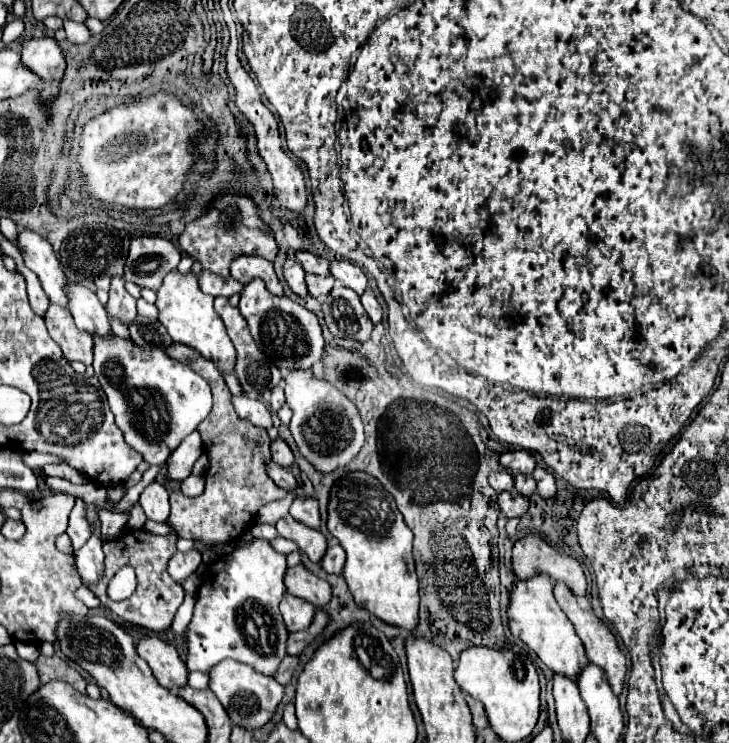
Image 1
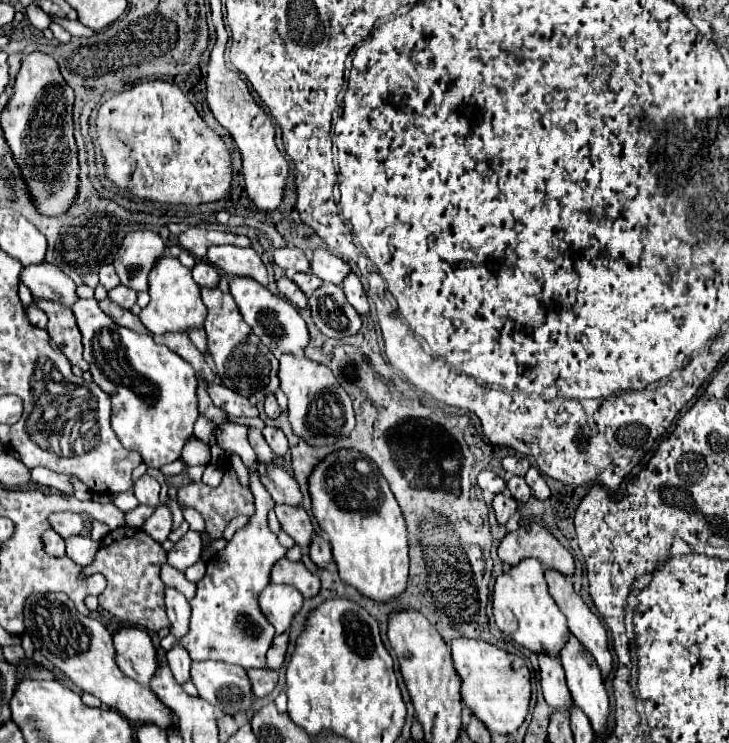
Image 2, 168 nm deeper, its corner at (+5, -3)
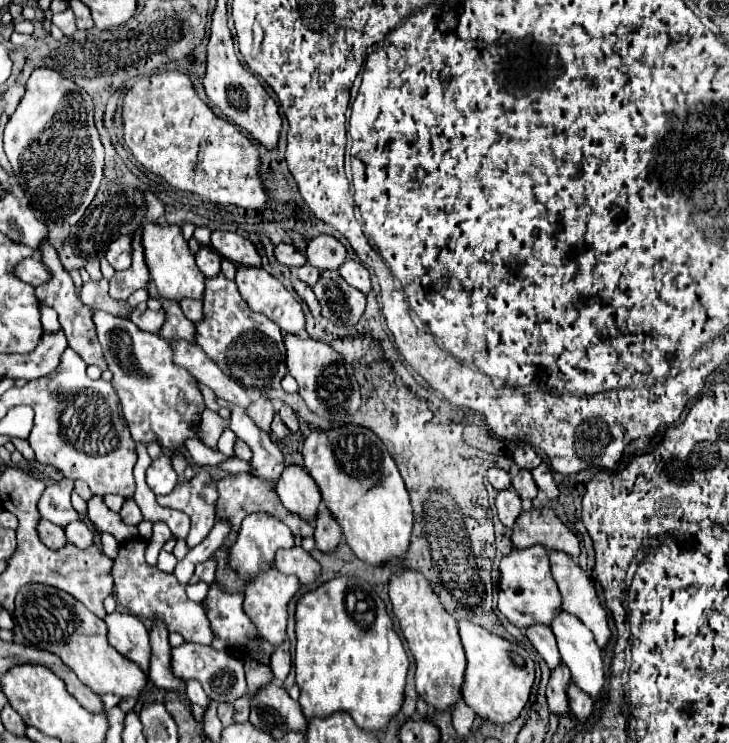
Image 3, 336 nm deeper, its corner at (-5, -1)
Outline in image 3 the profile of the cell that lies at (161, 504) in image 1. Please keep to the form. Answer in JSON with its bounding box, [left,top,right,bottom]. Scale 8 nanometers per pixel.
[147,455,177,495]

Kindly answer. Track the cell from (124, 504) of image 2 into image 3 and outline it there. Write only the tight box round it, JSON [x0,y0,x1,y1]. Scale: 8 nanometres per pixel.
[156,470,215,547]

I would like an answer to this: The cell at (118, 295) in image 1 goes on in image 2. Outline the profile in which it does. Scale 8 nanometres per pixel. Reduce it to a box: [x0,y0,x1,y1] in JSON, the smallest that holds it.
[99,263,119,291]

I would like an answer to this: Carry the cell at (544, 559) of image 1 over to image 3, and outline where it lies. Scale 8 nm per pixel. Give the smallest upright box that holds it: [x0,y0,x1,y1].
[511,507,581,559]

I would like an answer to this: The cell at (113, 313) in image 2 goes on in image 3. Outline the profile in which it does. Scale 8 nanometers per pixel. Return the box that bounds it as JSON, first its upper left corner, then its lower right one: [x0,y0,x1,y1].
[81,279,133,317]

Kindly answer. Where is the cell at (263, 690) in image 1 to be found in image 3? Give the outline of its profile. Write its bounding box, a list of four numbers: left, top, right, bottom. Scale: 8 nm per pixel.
[171,643,247,703]

